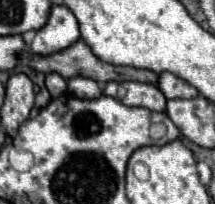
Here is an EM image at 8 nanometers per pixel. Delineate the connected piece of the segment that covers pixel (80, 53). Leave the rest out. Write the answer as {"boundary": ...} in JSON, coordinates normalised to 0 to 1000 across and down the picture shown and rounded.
{"boundary":[[[363,196],[344,225],[223,265],[223,275],[167,275],[121,255],[130,314],[205,363],[260,353],[288,382],[344,382],[344,373],[391,373],[391,382],[437,382],[456,412],[493,412],[512,392],[633,392],[633,402],[679,402],[679,412],[726,412],[735,373],[698,343],[660,333],[605,333],[605,324],[512,324],[502,304],[474,304],[456,275],[428,265],[419,225],[400,206]]]}

